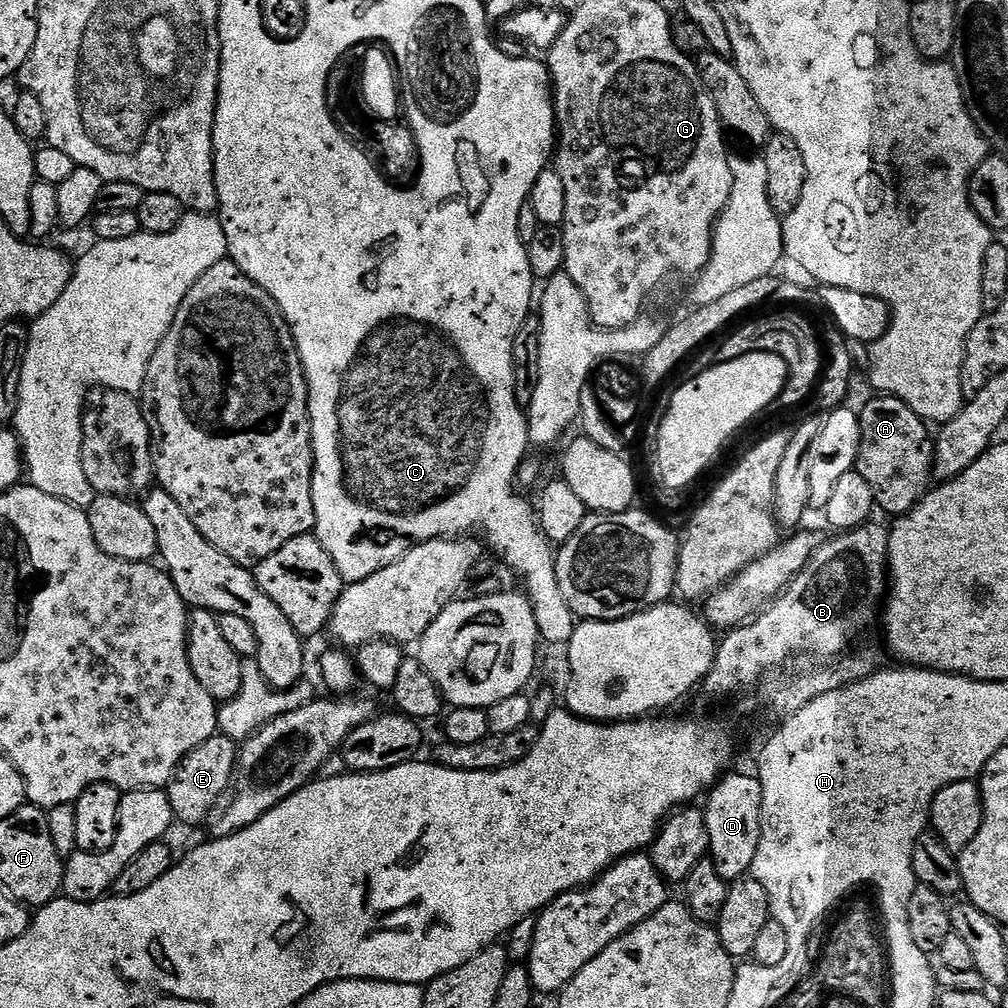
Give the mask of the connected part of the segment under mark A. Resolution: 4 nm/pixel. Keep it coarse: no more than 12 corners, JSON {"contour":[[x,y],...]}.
{"contour":[[896,396],[864,412],[854,471],[879,511],[929,491],[934,436]]}

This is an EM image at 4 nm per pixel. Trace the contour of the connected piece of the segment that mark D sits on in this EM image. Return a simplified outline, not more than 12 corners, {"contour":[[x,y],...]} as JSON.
{"contour":[[756,774],[717,780],[704,808],[710,858],[731,882],[751,873],[762,834]]}

